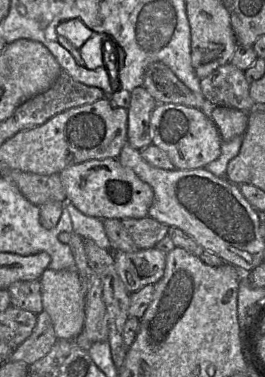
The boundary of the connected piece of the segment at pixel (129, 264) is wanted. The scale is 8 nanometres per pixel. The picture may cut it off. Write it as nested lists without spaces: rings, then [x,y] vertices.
[[[155,247],[135,252],[116,251],[114,258],[117,273],[130,294],[160,280],[166,263],[166,254]]]

